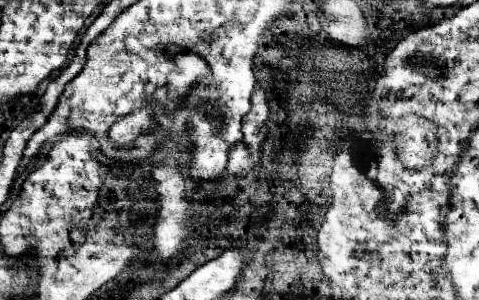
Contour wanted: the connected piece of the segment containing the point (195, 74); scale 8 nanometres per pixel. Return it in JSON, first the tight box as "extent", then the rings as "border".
{"extent":[168,51,210,97],"border":[[[192,51],[176,55],[174,63],[176,63],[178,69],[174,69],[168,75],[168,79],[170,79],[170,85],[176,87],[176,93],[180,97],[186,97],[194,85],[198,85],[204,77],[210,75],[208,63],[200,55],[192,53]]]}

